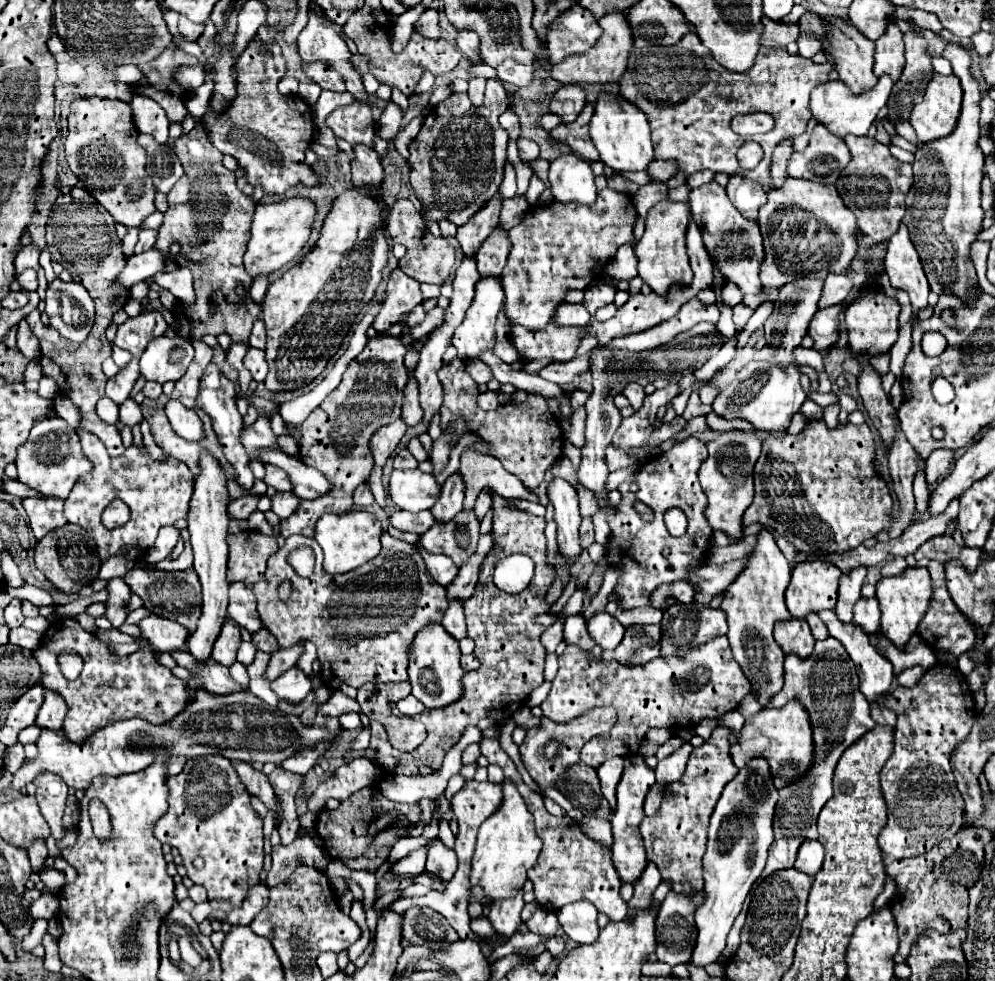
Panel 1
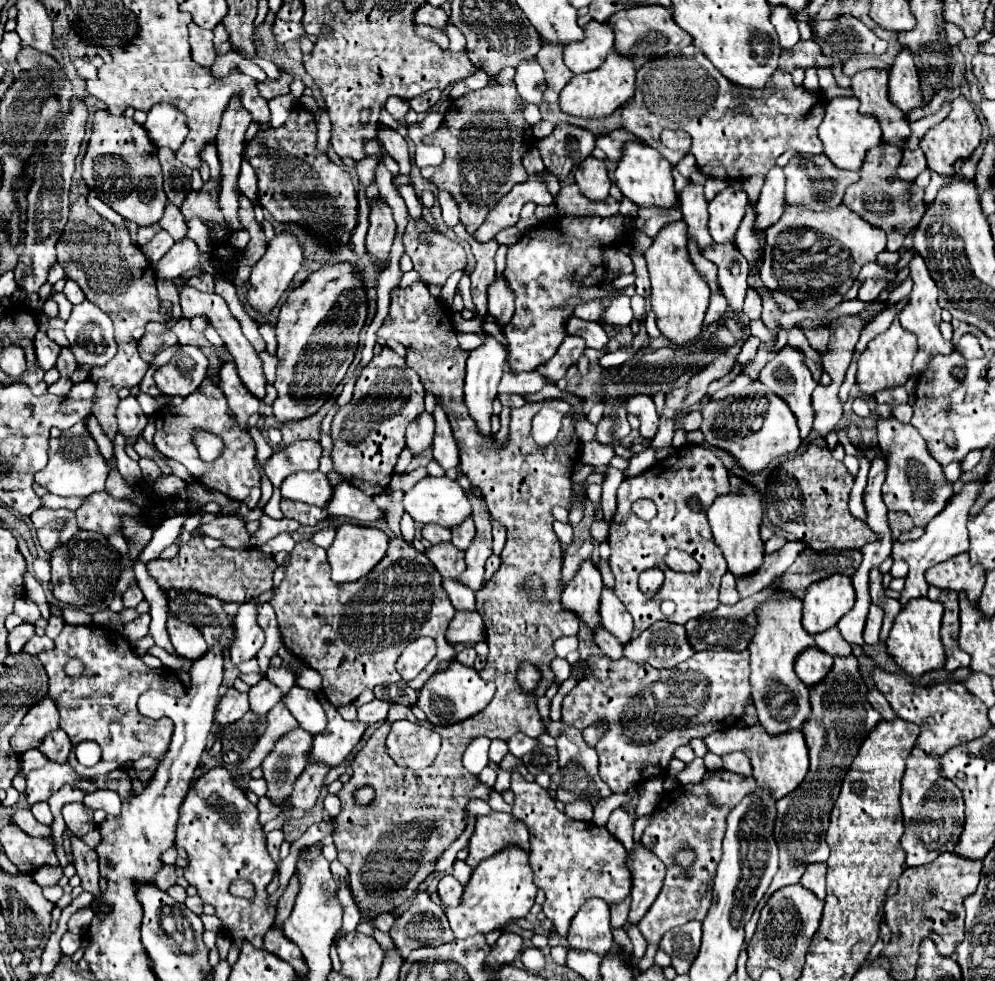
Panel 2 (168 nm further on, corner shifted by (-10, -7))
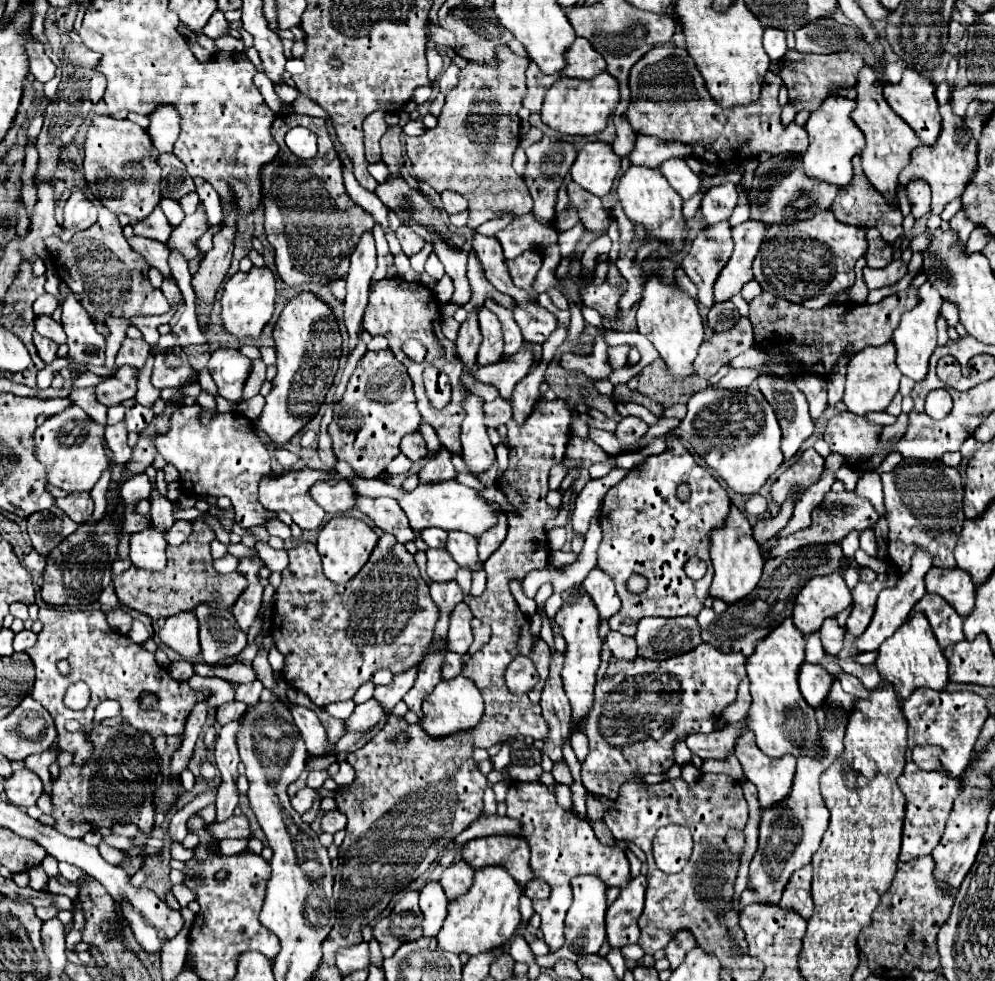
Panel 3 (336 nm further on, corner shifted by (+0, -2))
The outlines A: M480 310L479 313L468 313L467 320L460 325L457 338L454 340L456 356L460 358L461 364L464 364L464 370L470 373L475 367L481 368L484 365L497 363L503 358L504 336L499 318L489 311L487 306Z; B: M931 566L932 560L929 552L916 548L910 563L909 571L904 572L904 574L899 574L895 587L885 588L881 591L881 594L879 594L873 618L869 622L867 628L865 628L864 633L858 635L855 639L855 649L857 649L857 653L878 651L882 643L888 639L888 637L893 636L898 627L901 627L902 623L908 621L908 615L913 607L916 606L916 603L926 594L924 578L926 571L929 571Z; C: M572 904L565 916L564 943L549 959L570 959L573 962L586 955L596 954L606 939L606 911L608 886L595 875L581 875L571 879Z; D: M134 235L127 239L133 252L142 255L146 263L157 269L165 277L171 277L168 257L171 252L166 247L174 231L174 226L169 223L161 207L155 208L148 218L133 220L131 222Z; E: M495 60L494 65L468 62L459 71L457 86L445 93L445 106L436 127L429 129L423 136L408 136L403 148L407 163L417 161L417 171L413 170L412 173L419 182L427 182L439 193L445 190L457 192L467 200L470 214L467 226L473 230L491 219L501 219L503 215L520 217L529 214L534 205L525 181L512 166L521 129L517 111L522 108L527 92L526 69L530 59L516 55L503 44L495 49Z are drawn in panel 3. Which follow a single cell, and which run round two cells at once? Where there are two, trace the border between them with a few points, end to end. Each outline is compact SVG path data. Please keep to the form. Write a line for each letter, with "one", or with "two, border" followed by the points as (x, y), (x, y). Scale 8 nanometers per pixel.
A: two, border (478, 313), (477, 321), (481, 340), (476, 352), (476, 366)
B: one
C: one
D: two, border (134, 234), (152, 238), (165, 244)
E: one

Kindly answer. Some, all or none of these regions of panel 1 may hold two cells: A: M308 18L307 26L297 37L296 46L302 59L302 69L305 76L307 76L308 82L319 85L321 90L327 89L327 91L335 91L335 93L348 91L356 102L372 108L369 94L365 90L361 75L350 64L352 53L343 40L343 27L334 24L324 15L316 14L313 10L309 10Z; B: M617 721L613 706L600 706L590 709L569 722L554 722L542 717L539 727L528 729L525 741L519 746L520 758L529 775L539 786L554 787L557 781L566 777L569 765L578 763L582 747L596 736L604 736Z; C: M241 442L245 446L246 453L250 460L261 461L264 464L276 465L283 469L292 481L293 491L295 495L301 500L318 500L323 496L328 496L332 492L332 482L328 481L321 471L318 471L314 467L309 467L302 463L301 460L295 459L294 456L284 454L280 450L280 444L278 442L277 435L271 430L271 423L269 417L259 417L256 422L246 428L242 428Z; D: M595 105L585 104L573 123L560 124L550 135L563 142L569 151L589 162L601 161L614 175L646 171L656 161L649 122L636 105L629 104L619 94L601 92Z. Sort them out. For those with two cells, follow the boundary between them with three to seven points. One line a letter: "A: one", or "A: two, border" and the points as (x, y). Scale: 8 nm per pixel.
A: two, border (302, 61), (318, 59), (326, 61), (344, 79), (346, 90)
B: one
C: two, border (279, 450), (265, 448), (259, 454), (259, 458), (262, 461)
D: two, border (594, 105), (593, 114), (589, 121), (589, 136), (598, 152), (600, 160)

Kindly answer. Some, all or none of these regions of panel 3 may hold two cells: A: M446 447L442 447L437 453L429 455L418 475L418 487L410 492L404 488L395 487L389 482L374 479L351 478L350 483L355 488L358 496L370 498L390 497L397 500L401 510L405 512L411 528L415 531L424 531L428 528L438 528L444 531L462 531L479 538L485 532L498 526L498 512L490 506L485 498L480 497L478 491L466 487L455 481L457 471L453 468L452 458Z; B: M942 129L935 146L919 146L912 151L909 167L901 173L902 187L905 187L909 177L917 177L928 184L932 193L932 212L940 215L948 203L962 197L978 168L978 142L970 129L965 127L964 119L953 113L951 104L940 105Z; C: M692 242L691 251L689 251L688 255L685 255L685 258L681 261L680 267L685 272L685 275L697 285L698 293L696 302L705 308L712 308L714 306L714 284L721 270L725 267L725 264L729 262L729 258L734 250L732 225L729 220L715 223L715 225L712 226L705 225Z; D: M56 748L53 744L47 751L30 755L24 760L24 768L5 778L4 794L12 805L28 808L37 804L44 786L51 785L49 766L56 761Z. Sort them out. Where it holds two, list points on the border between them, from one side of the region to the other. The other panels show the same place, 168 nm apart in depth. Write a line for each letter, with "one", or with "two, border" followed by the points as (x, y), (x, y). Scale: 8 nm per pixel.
A: two, border (454, 480), (445, 479), (440, 482), (419, 484)
B: one
C: one
D: two, border (24, 768), (26, 767), (32, 771), (44, 785)

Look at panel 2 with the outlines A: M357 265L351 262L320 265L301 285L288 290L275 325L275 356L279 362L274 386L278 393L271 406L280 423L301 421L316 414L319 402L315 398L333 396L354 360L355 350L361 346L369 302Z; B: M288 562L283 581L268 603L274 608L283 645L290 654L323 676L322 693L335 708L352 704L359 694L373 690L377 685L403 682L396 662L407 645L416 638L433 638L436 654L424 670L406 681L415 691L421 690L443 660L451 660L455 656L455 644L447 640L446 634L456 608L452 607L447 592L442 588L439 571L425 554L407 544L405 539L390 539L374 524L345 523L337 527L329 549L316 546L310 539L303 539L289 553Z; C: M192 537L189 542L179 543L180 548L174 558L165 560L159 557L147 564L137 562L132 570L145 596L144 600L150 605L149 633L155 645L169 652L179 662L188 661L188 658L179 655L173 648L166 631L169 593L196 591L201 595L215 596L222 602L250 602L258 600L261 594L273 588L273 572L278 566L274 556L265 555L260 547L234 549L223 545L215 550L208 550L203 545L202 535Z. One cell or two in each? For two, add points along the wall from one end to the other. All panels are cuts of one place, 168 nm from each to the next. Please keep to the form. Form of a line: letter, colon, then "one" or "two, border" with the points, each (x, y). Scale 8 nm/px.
A: one
B: two, border (390, 539), (383, 557), (366, 574), (353, 582), (338, 583), (330, 576), (326, 549)
C: two, border (146, 564), (148, 573), (169, 592)

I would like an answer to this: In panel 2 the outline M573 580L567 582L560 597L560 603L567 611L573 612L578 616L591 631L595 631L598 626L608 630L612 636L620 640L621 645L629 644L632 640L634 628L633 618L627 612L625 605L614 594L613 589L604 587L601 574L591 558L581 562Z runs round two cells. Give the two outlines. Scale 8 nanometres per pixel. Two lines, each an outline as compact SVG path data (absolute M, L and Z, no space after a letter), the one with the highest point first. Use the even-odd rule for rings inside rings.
M591 558L581 562L573 580L567 582L560 603L578 616L591 631L600 626L600 598L604 588L601 574Z
M604 587L600 598L600 626L620 640L621 645L629 644L634 628L633 618L625 605L614 594L613 589Z

